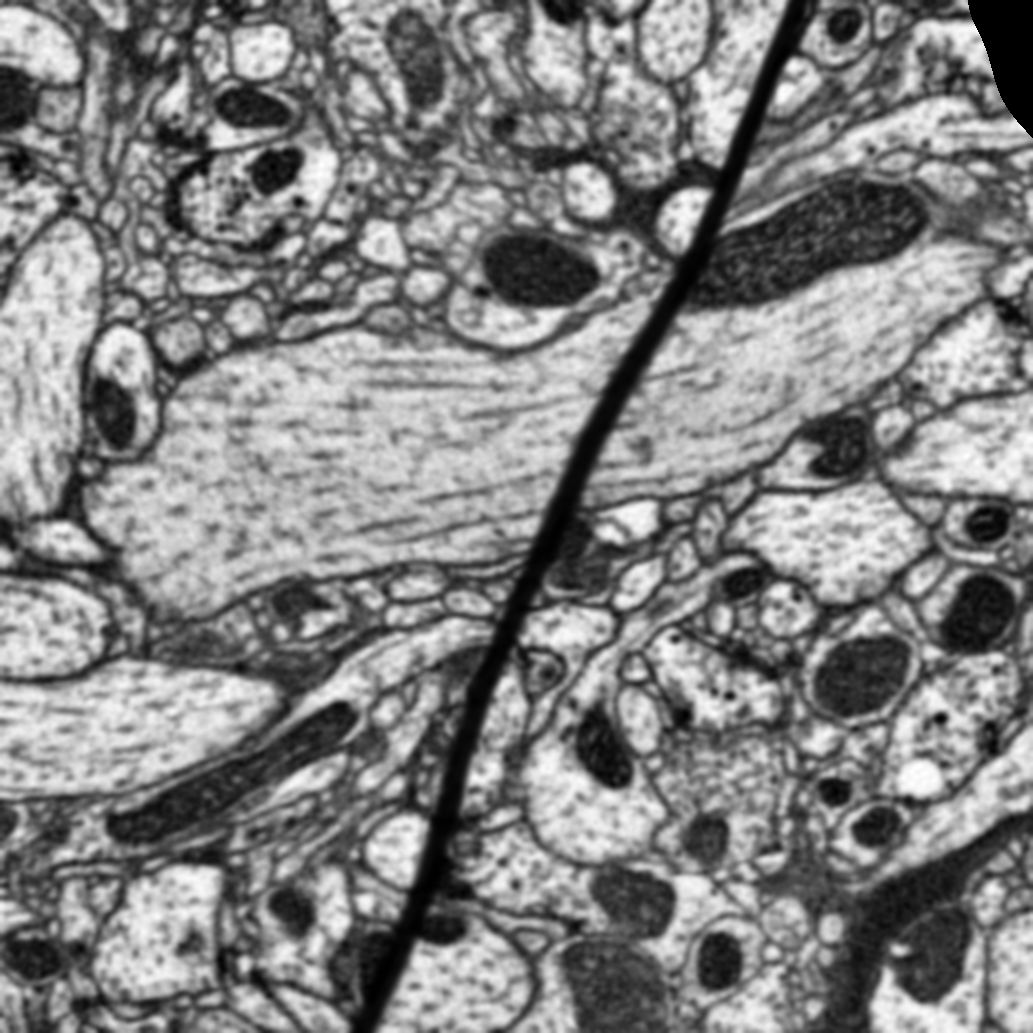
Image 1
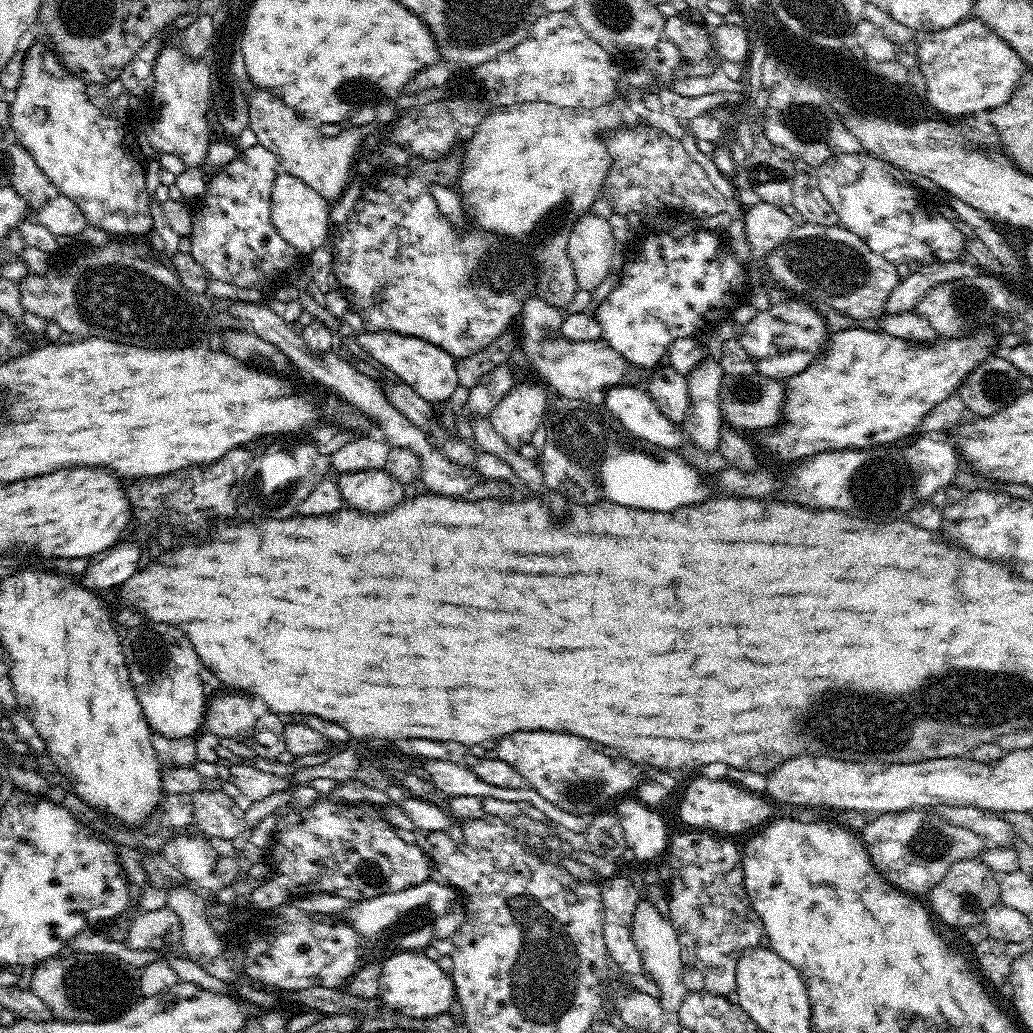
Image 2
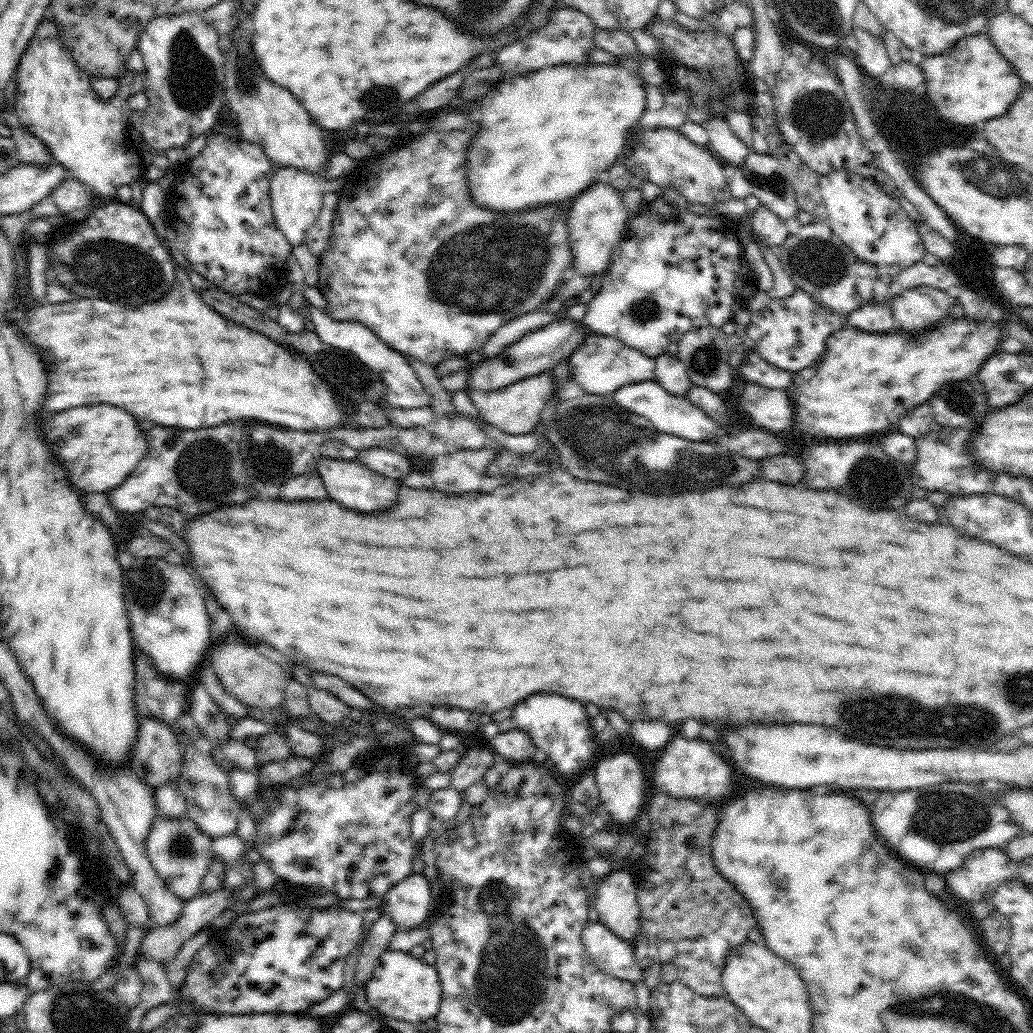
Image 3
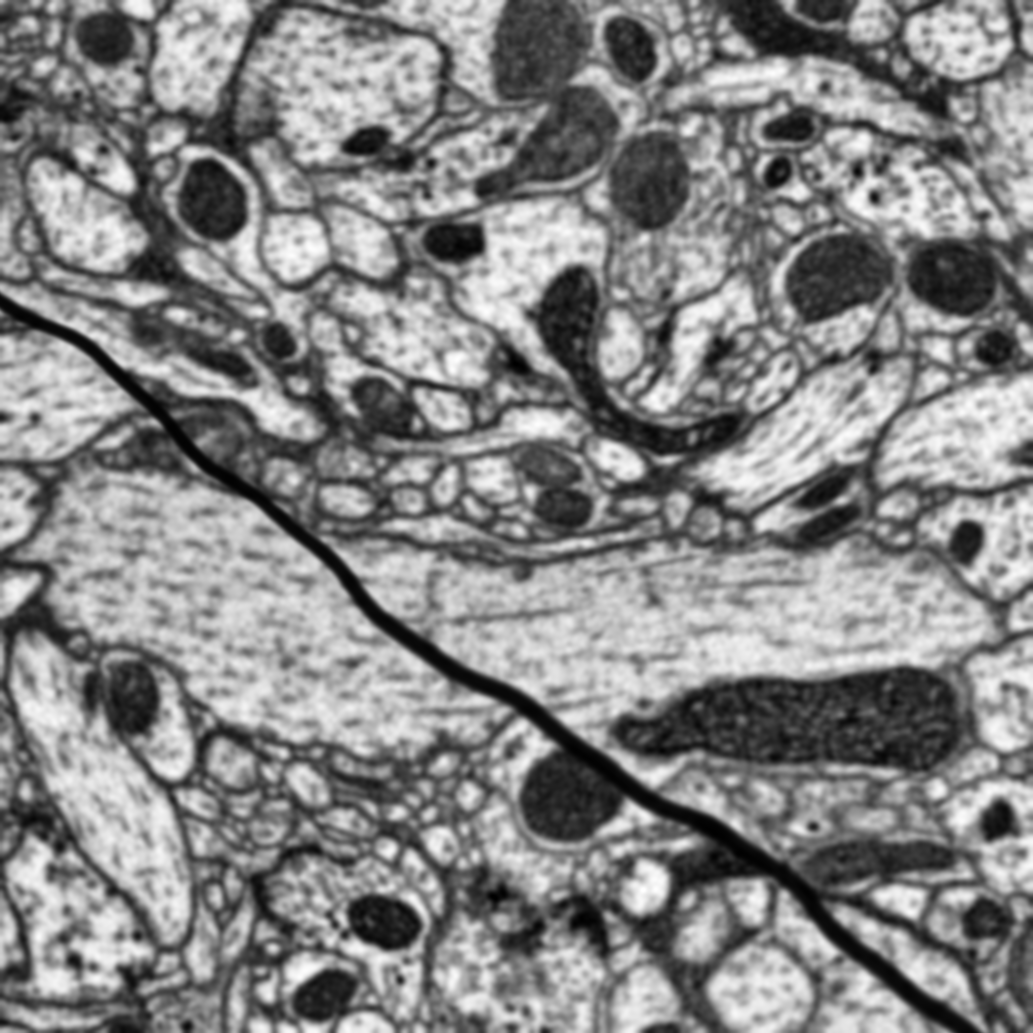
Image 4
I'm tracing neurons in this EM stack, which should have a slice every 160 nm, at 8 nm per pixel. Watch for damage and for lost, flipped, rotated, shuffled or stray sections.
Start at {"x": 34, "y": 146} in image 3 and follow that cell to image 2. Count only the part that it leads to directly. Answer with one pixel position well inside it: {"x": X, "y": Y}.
{"x": 34, "y": 186}

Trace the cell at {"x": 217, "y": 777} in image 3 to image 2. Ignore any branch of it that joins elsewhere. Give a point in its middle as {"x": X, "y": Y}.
{"x": 216, "y": 813}

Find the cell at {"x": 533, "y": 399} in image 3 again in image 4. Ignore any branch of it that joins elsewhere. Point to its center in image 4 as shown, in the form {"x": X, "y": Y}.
{"x": 492, "y": 478}

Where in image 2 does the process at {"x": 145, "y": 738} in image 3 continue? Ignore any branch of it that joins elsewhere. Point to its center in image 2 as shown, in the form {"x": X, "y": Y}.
{"x": 177, "y": 780}

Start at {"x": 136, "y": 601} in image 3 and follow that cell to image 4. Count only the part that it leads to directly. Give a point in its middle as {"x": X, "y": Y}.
{"x": 146, "y": 701}

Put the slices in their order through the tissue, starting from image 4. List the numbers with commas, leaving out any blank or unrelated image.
4, 1, 2, 3

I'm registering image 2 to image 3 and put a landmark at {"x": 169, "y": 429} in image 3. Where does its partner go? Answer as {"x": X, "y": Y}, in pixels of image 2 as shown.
{"x": 176, "y": 471}

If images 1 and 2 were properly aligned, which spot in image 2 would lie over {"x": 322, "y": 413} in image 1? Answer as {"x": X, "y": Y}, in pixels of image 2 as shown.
{"x": 348, "y": 673}

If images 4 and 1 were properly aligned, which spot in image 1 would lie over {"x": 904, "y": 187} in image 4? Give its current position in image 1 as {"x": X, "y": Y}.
{"x": 955, "y": 717}

